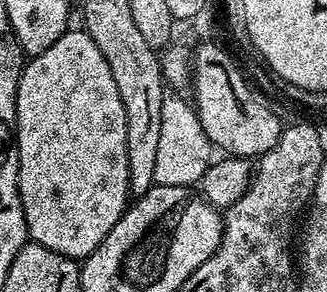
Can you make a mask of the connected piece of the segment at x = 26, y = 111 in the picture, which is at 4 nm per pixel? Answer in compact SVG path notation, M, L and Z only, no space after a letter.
M67 29L52 48L44 48L44 52L33 55L22 67L16 108L18 187L29 241L68 258L85 260L112 232L132 195L128 184L124 104L120 104L112 68L108 68L104 52L96 48L96 40L85 29L74 29Z

